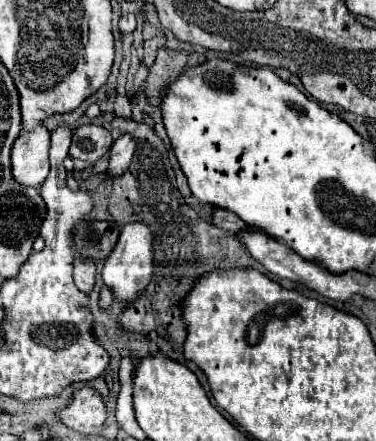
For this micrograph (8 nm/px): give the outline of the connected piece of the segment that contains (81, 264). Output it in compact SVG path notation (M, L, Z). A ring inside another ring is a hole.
M76 256L76 260L74 260L74 282L76 282L76 286L82 292L90 294L90 290L94 286L94 276L96 276L94 260L84 258L84 256Z

